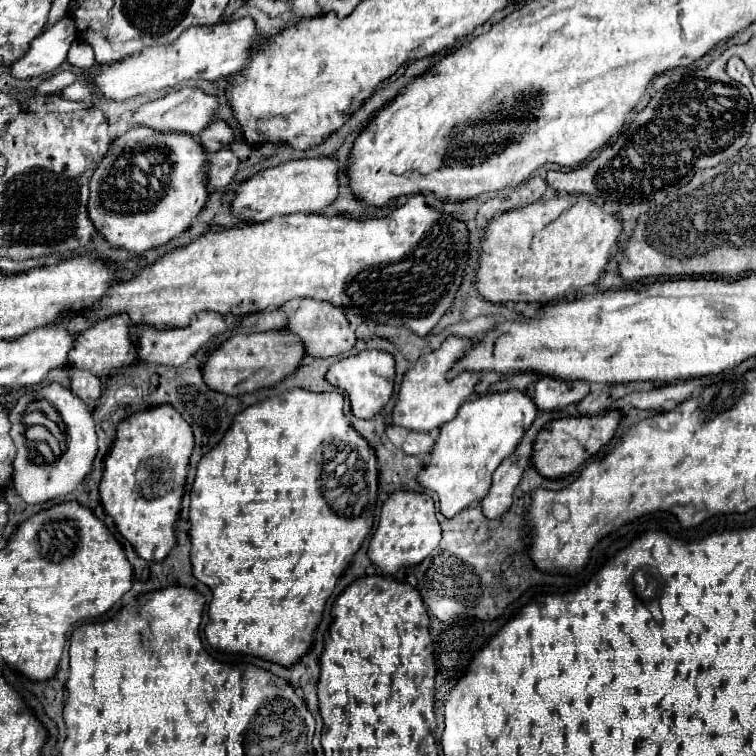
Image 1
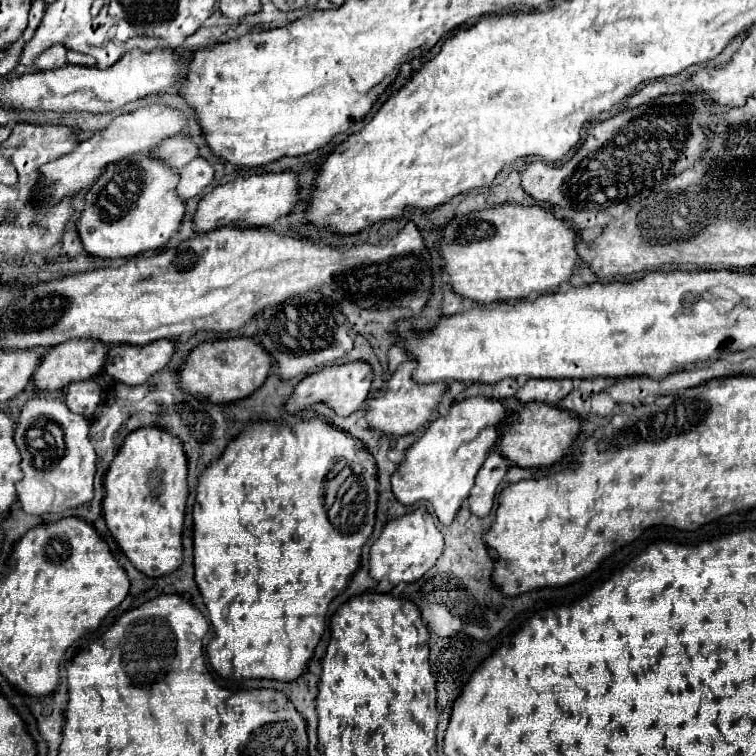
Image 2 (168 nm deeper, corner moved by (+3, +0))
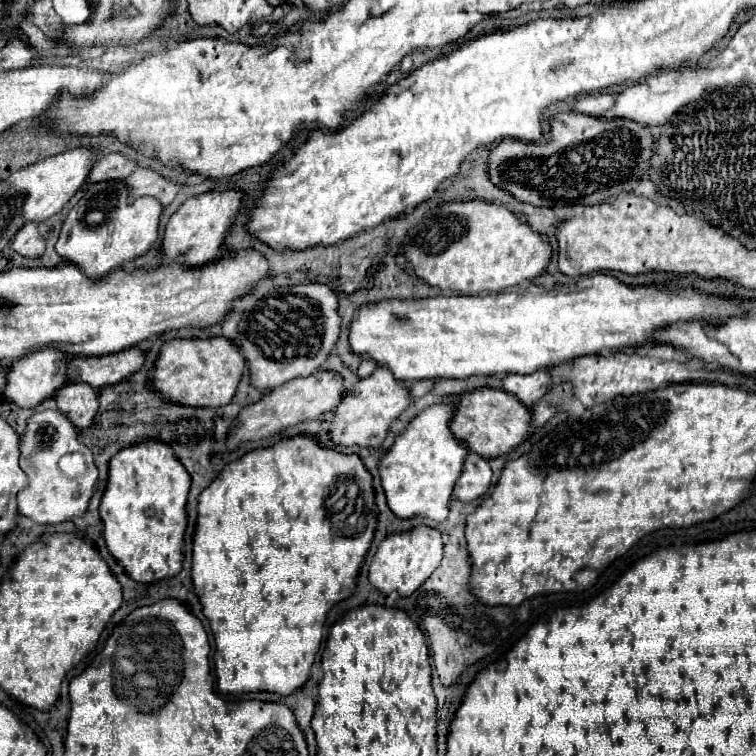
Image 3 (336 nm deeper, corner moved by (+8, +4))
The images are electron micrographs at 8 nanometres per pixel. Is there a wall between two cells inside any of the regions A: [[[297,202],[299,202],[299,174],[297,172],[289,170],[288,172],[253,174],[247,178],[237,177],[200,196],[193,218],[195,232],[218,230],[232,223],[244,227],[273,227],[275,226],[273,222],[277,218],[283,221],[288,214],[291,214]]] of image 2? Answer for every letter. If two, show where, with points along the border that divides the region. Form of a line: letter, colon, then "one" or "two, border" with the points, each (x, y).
A: one

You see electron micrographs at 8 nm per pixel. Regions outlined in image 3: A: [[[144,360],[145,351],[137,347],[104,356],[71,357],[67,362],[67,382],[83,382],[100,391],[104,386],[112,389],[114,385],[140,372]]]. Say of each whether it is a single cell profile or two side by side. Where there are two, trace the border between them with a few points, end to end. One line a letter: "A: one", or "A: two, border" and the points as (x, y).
A: one

